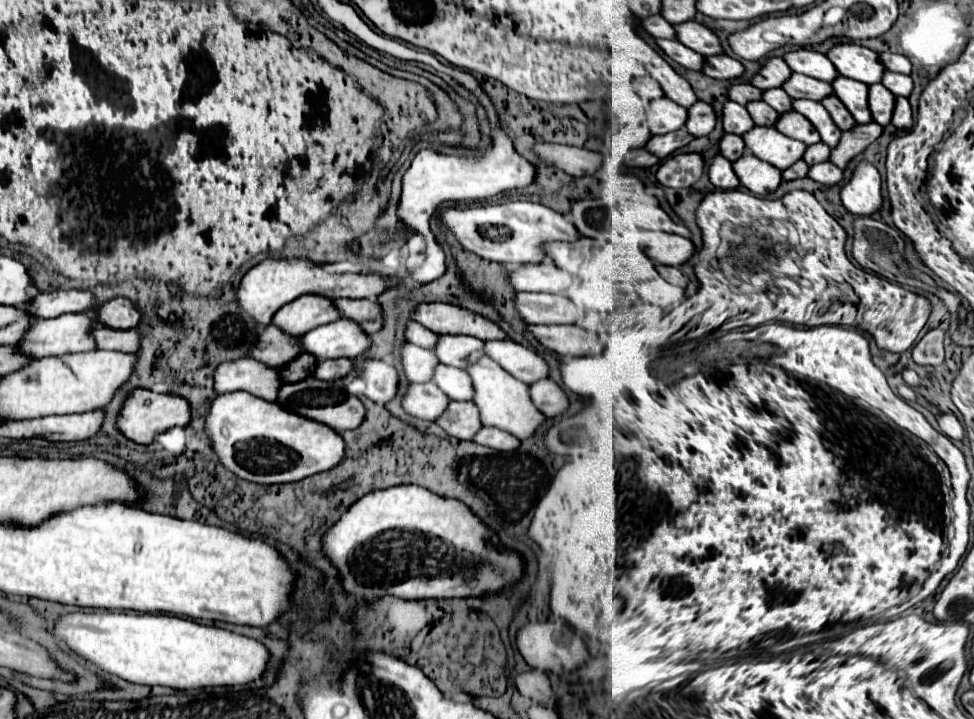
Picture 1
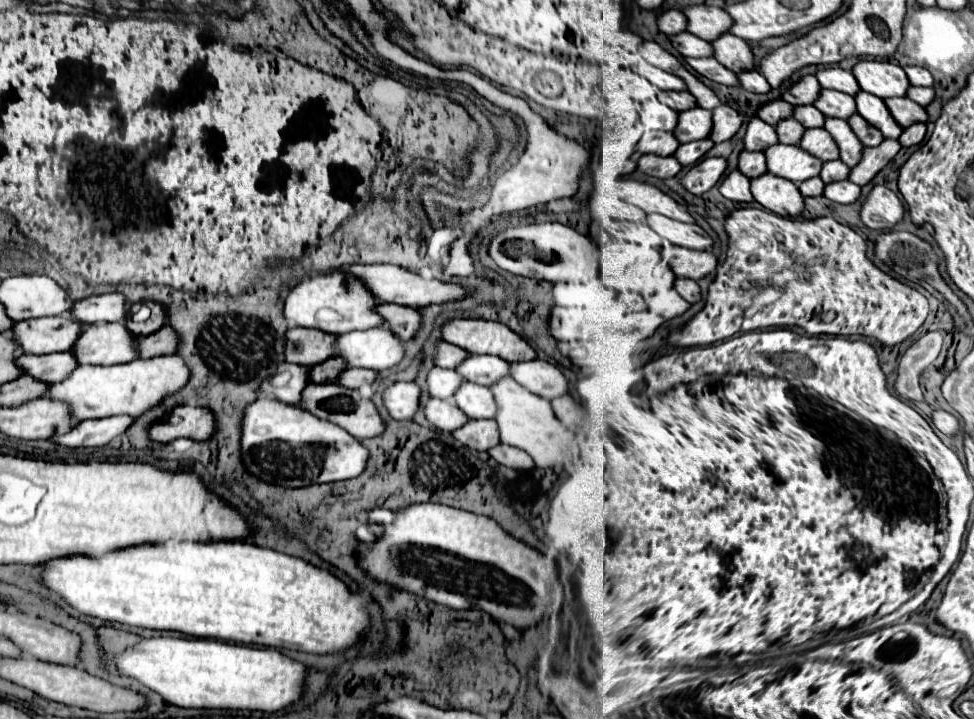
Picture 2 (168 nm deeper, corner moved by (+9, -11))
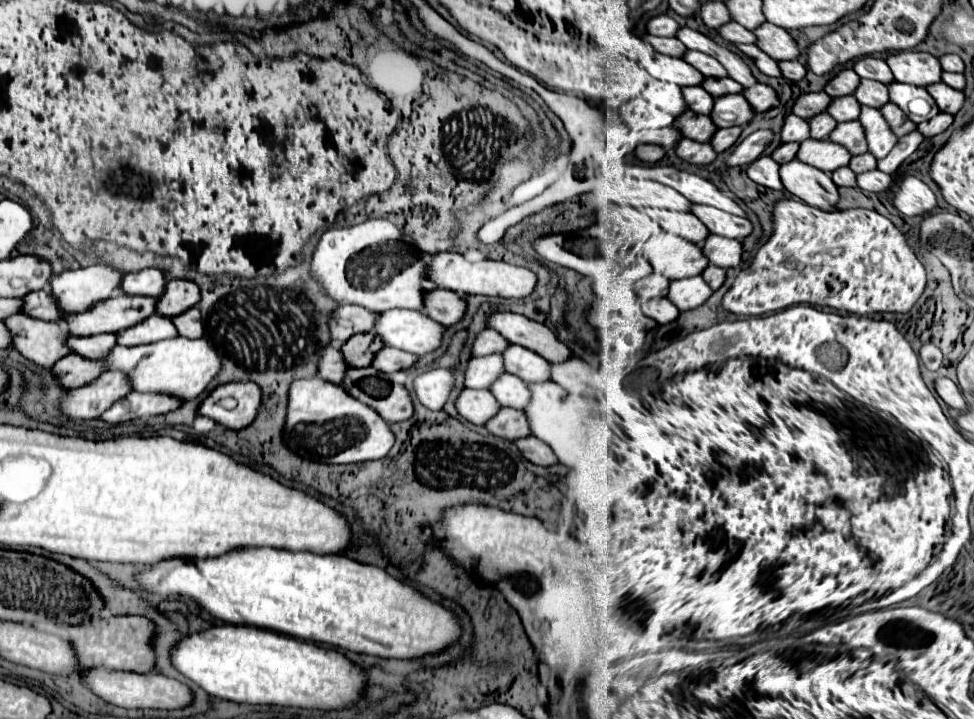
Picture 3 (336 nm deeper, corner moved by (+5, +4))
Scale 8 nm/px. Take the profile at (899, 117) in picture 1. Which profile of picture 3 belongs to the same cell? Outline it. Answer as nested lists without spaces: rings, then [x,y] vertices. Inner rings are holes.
[[[939,113],[937,117],[919,123],[919,131],[921,131],[925,137],[935,137],[935,135],[943,133],[953,121],[955,121],[953,115],[949,115],[949,113]]]

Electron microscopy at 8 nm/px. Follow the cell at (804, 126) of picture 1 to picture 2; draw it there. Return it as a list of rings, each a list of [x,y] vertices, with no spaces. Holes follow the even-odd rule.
[[[807,128],[799,140],[799,148],[817,156],[819,160],[837,160],[839,158],[837,144],[821,128]]]

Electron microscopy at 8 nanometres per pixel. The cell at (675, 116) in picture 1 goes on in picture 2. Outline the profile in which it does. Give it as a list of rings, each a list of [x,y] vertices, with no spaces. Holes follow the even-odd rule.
[[[691,108],[689,112],[681,112],[677,116],[677,128],[673,130],[673,136],[683,142],[693,142],[707,138],[711,130],[711,112],[701,108]]]

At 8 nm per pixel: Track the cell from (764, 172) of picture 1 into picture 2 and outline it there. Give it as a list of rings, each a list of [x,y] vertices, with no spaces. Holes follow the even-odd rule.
[[[761,174],[749,182],[755,202],[779,216],[797,216],[803,210],[803,196],[797,186],[773,174]]]

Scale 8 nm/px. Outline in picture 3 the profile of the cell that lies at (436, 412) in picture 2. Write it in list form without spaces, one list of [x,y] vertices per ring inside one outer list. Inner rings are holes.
[[[463,389],[463,393],[457,397],[457,409],[473,425],[485,425],[499,413],[501,403],[495,401],[493,393],[489,391]]]

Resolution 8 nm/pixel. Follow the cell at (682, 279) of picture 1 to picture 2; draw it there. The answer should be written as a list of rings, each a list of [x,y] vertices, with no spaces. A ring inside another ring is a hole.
[[[677,278],[673,288],[679,292],[681,298],[685,298],[689,304],[695,304],[699,298],[701,298],[701,292],[699,292],[699,286],[697,282],[689,280],[689,278]]]

